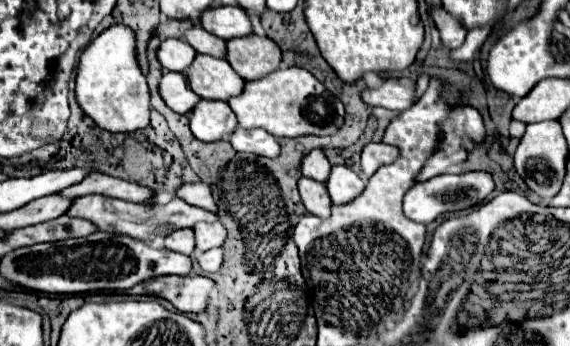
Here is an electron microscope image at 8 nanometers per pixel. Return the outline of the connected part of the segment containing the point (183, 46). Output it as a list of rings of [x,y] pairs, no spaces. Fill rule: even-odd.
[[[166,39],[160,47],[158,47],[158,53],[156,53],[160,65],[168,71],[182,71],[186,69],[194,57],[196,57],[196,51],[184,41],[184,39]]]

